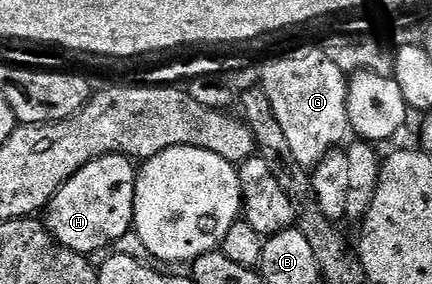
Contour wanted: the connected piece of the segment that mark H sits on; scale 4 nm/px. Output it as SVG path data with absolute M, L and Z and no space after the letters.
M106 154L85 164L47 205L47 231L65 248L88 256L121 241L132 233L135 224L136 177L136 163L124 154Z

